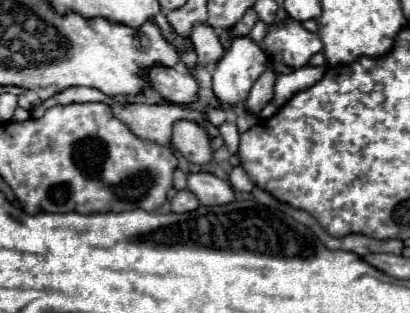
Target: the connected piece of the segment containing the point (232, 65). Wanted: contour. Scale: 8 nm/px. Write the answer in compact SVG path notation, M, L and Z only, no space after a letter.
M237 37L213 73L213 91L217 99L229 105L243 103L267 65L269 57L257 41L251 37Z

